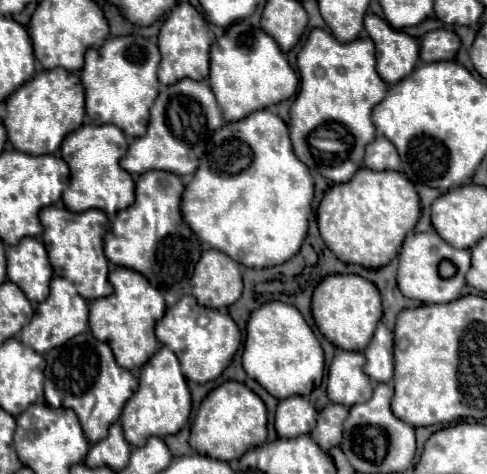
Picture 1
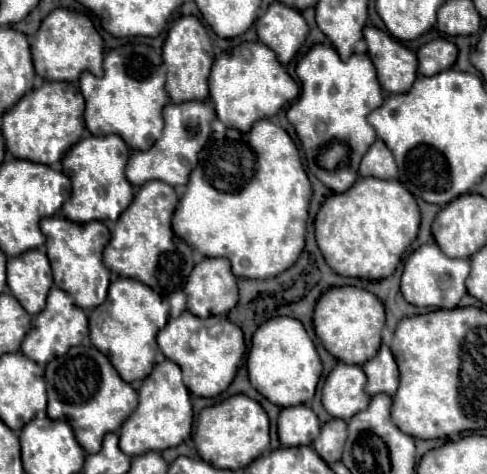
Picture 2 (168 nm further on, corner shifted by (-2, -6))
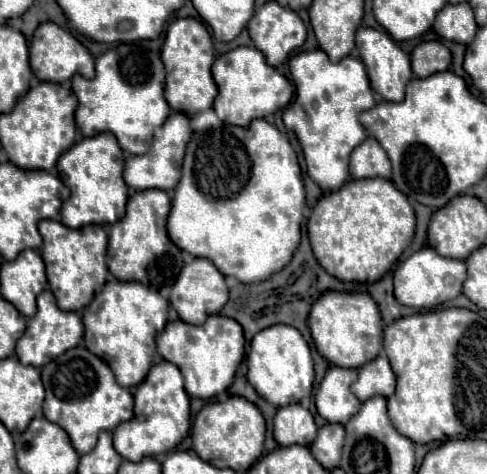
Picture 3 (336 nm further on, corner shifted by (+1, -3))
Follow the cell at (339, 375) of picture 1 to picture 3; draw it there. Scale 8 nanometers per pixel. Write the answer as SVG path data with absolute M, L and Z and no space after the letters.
M329 367L327 375L323 377L315 393L317 411L325 421L345 425L347 419L351 419L351 415L359 411L361 403L351 393L351 385L355 379L357 379L355 369Z

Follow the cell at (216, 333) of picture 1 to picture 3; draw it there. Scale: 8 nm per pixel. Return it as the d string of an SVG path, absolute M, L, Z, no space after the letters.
M209 315L203 325L189 325L183 321L167 323L163 333L157 337L159 355L175 363L185 379L185 391L191 397L211 399L227 391L235 379L235 371L243 361L245 339L243 329L235 319L223 315Z

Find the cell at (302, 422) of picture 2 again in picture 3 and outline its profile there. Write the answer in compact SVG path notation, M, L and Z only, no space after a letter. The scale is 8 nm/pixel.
M293 403L277 409L277 415L273 419L273 435L281 447L309 447L317 435L317 425L307 409L303 409L299 403Z

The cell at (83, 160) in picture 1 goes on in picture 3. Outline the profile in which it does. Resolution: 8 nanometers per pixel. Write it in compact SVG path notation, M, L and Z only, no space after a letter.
M111 133L83 139L65 151L57 161L59 179L71 189L71 197L61 207L61 223L71 229L85 225L107 225L123 217L127 203L127 185L123 181L123 151Z

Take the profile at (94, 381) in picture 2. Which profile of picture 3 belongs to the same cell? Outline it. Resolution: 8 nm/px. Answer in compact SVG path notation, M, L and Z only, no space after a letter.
M81 345L47 363L41 369L41 377L47 391L43 413L67 431L71 445L79 451L79 455L85 455L95 447L99 431L113 431L119 423L131 419L133 415L131 393L115 381L113 371L107 363L103 363L103 359L95 357Z

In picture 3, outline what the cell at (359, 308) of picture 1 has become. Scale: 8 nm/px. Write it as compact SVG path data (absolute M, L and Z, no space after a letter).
M323 293L309 313L309 329L317 351L337 367L359 369L363 363L375 359L383 345L383 321L369 293Z

